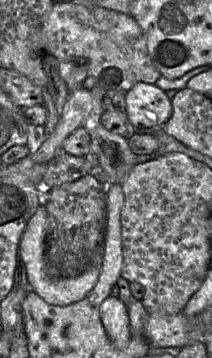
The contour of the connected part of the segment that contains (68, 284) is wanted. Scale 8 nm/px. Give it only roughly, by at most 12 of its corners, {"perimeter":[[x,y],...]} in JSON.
{"perimeter":[[41,204],[19,243],[29,288],[66,306],[96,285],[103,256],[75,276],[53,276],[47,261],[49,219]]}

